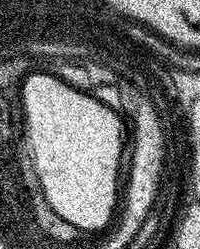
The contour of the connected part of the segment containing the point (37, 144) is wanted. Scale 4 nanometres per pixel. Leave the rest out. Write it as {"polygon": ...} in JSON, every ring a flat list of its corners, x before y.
{"polygon":[[33,71,27,75,20,89,23,134,29,141,34,171,46,203,76,228,104,231,113,224,118,209,116,180,122,177,120,156,126,153,126,131,122,129,121,114,117,110,104,106,91,92,83,93,76,87,48,72]]}

